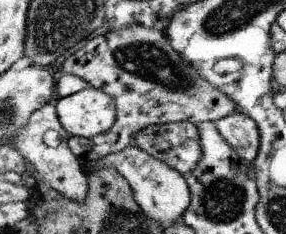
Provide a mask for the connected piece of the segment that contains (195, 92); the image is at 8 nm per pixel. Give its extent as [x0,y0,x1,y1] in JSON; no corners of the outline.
[62,23,238,162]

